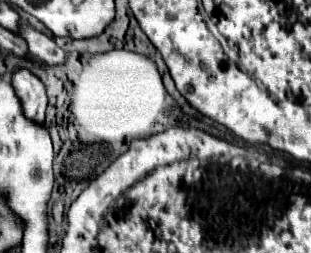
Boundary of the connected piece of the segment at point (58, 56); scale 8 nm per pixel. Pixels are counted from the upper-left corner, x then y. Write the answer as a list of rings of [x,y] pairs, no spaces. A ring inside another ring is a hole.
[[[22,22],[18,26],[16,34],[28,44],[28,52],[32,56],[40,58],[42,62],[46,62],[46,64],[60,64],[60,62],[64,62],[66,52],[60,46],[56,46],[56,42],[52,38],[48,38],[46,34],[34,30],[30,24]]]

